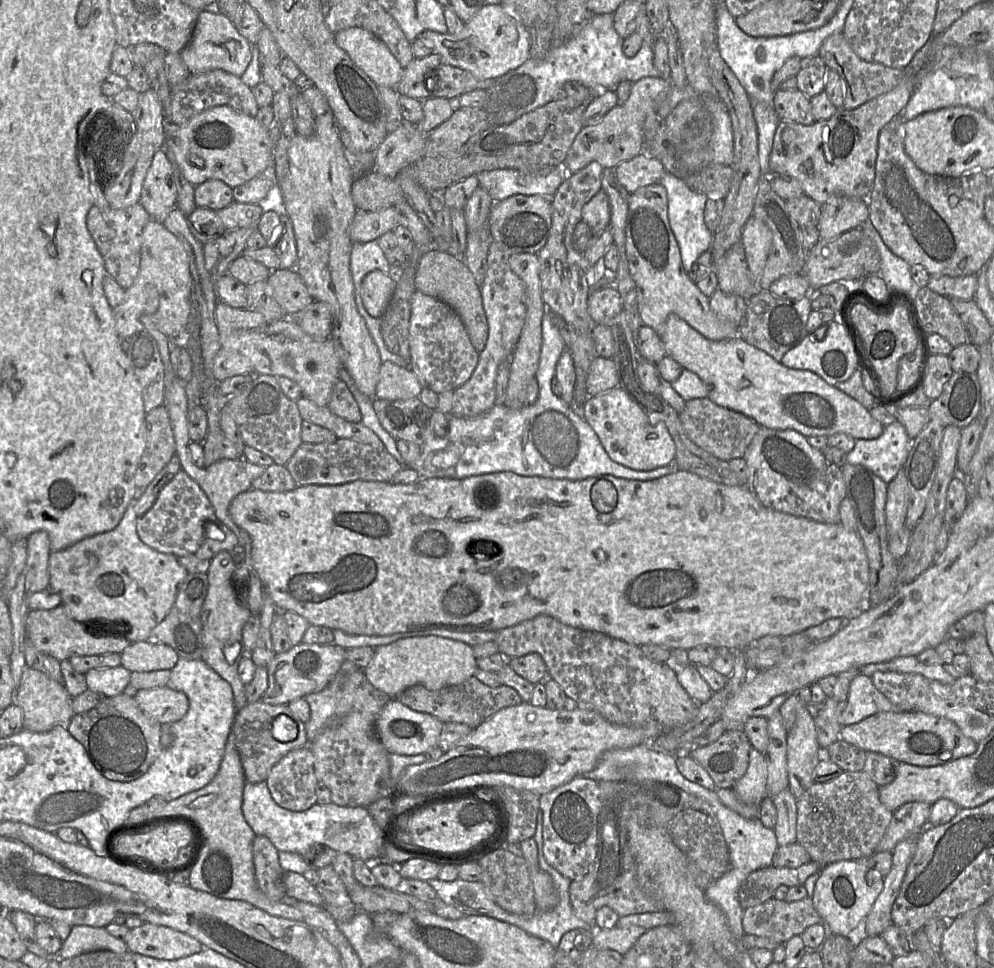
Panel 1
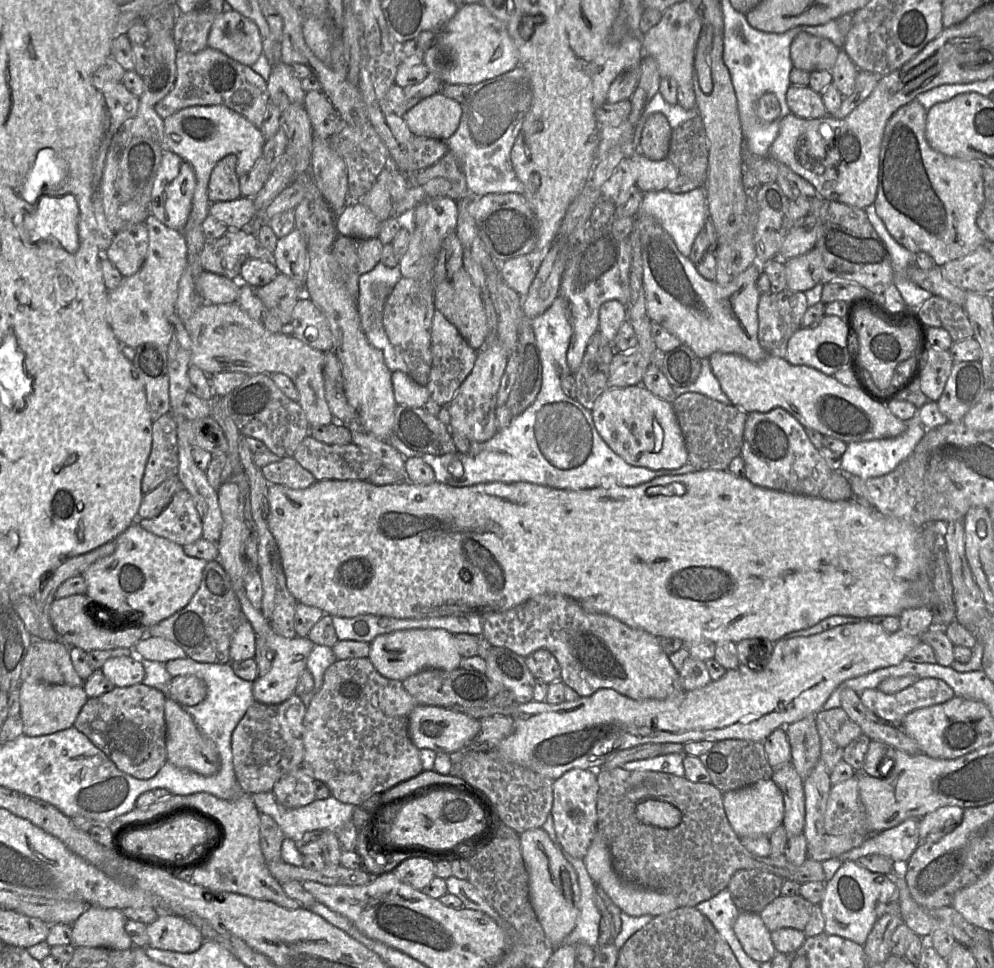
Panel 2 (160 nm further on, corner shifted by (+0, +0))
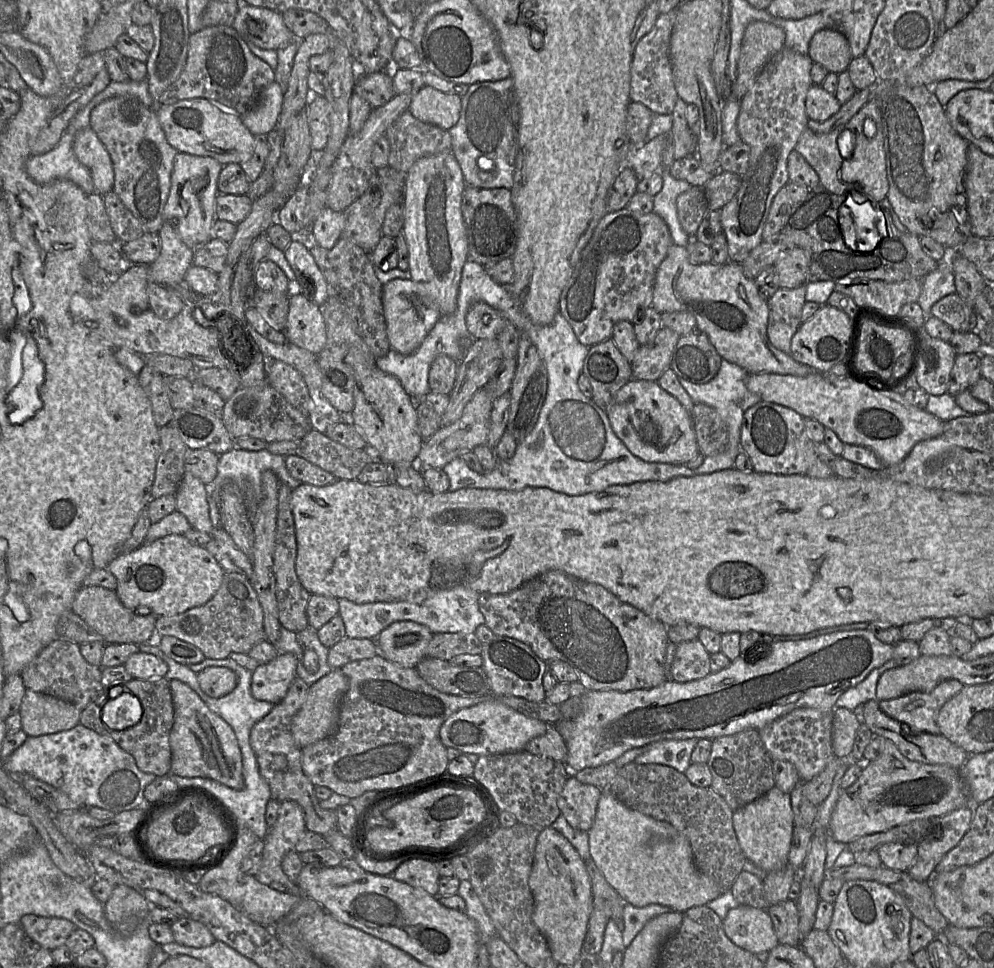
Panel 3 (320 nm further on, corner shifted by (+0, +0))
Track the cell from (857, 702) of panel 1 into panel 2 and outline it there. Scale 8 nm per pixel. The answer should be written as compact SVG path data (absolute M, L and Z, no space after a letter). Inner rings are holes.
M920 678L912 685L893 694L885 694L877 688L856 693L862 704L874 714L898 725L910 712L946 702L954 697L952 688L937 678Z

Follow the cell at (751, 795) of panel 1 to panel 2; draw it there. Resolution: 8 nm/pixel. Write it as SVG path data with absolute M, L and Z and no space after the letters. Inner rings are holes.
M868 620L842 624L811 636L781 638L773 643L772 654L765 666L752 670L739 664L718 680L703 687L662 699L634 700L614 689L602 688L590 696L559 704L530 701L516 704L512 717L513 731L496 747L496 753L508 762L528 768L546 778L556 780L572 769L596 771L615 753L646 743L681 743L736 738L763 741L773 730L785 728L809 715L815 715L833 691L844 681L879 668L896 665L906 658L920 636L900 629L887 633L880 624Z

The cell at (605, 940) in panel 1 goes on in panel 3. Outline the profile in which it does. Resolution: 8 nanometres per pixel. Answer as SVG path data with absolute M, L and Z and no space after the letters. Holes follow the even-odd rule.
M624 902L623 907L623 944L625 947L633 941L645 924L656 916L673 912L673 909L659 904L650 904L645 907L635 907Z

